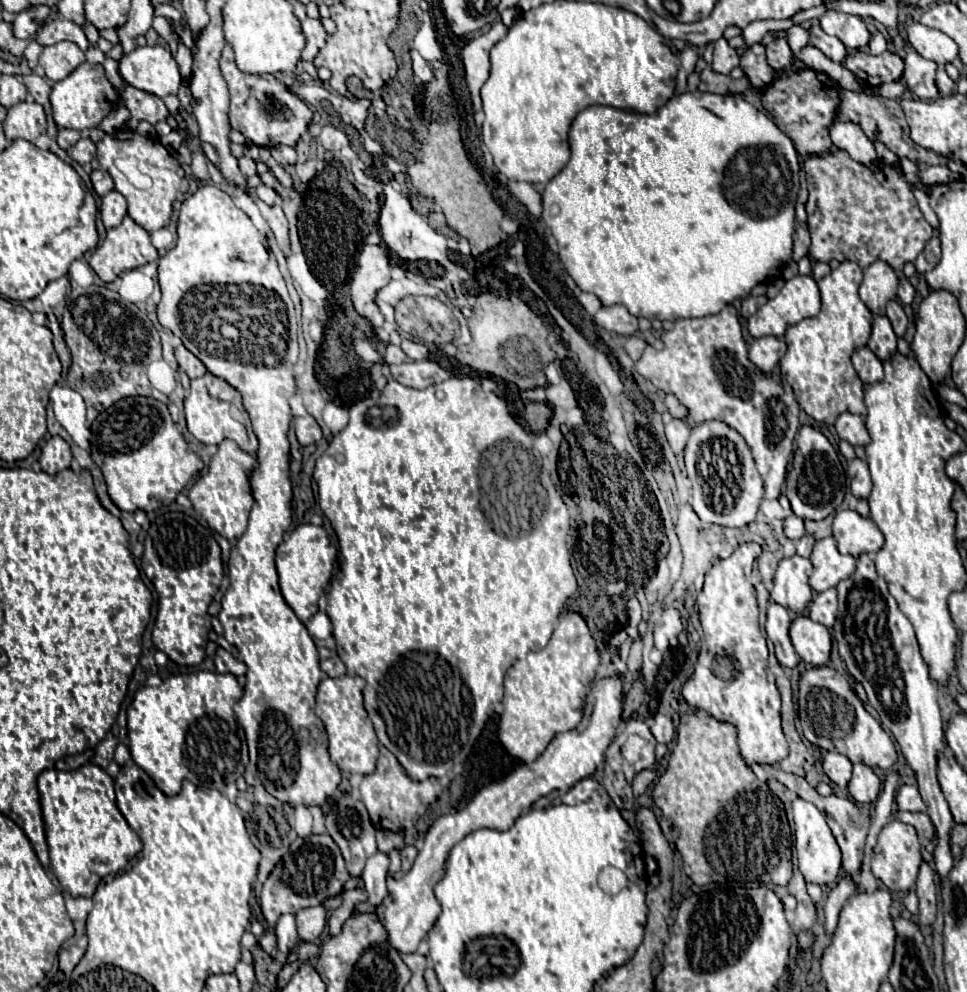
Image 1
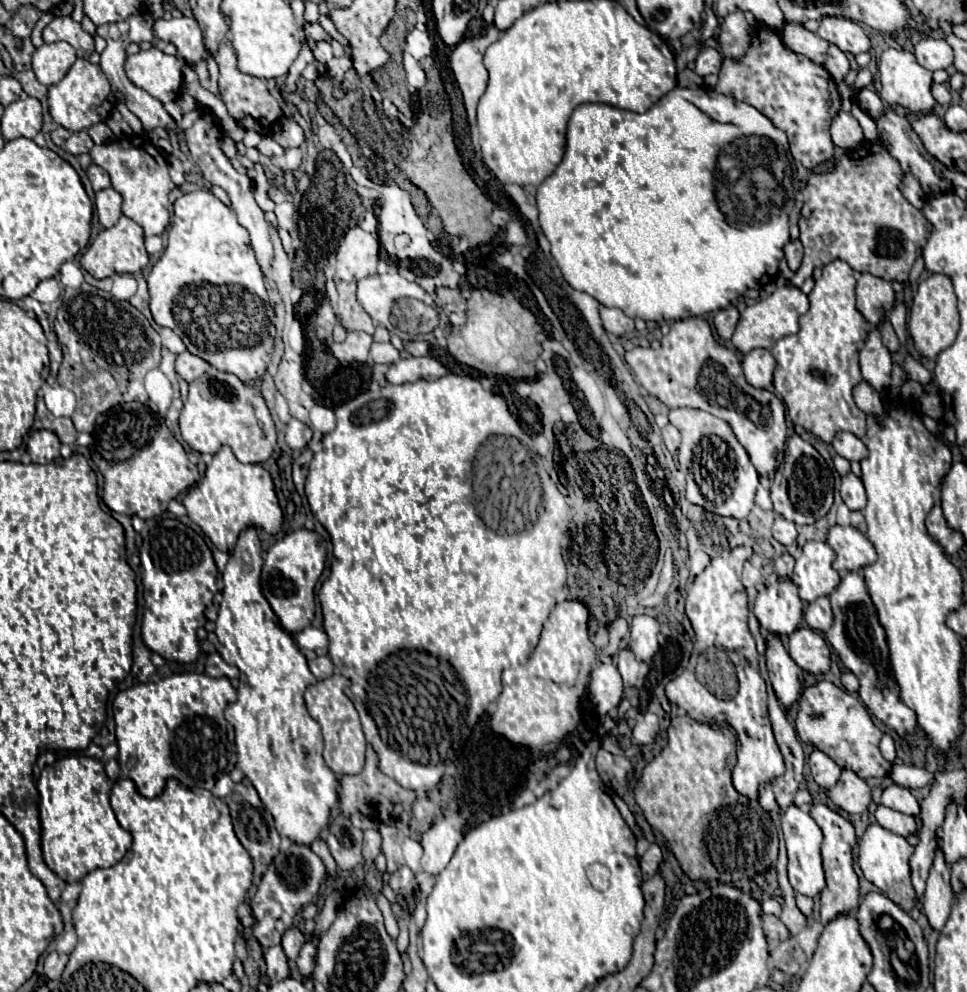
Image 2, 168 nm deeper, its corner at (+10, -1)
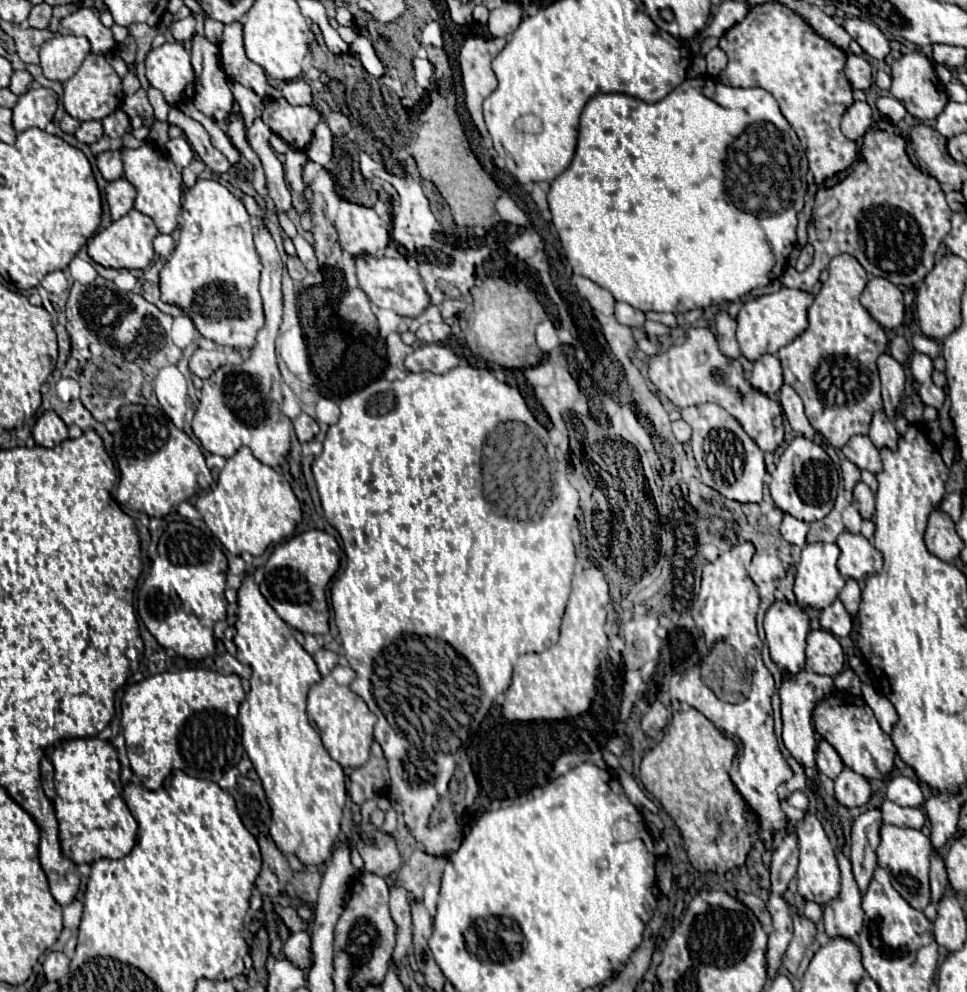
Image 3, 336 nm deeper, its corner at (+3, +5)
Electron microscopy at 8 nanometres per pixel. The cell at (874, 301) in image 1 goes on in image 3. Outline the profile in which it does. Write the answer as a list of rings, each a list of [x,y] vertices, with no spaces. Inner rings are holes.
[[[883,277],[869,279],[865,291],[861,293],[861,305],[885,329],[897,329],[903,325],[903,293]]]

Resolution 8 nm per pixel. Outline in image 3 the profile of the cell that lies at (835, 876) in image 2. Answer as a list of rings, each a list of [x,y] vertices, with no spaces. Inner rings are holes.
[[[837,839],[837,861],[841,869],[841,893],[837,899],[823,907],[825,933],[829,937],[857,939],[863,927],[863,909],[861,909],[861,891],[851,873],[851,863],[841,851],[843,839]]]

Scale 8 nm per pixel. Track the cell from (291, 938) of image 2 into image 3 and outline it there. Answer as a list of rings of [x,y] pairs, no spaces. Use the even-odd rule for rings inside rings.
[[[305,931],[293,933],[285,941],[283,953],[287,959],[291,959],[291,963],[295,963],[295,967],[299,967],[305,973],[309,971],[309,967],[311,967],[311,939]]]

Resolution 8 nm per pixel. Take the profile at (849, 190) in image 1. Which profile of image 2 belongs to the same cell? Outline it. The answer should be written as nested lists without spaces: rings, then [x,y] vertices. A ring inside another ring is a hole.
[[[874,143],[874,151],[866,147],[852,151],[850,163],[848,155],[842,155],[834,163],[834,171],[810,173],[802,191],[804,207],[798,221],[804,259],[790,283],[802,287],[814,267],[824,267],[834,259],[846,261],[860,273],[904,283],[910,275],[916,251],[924,247],[932,225],[922,211],[902,197],[898,189],[900,179],[902,169],[898,161],[880,143]]]

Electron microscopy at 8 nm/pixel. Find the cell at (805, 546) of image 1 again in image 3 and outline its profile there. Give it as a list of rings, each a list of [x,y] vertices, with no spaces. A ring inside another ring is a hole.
[[[791,569],[787,571],[787,575],[780,580],[778,590],[781,592],[783,597],[790,603],[794,603],[796,601],[795,595],[793,593],[793,586],[795,574]]]

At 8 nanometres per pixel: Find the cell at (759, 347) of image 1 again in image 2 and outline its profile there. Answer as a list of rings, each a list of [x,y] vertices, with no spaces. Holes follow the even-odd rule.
[[[752,349],[742,357],[742,369],[746,375],[746,381],[752,387],[766,389],[772,385],[772,373],[774,373],[774,357],[768,349]]]

